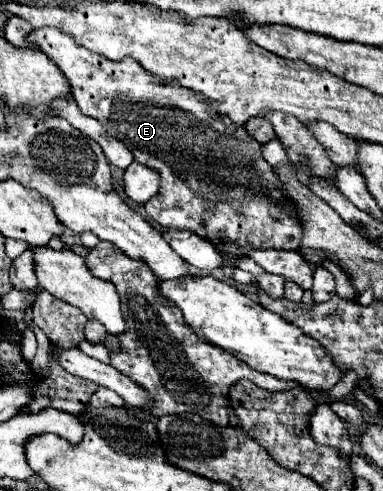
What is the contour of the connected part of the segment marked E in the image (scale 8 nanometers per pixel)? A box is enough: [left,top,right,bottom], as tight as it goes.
[28,28,304,256]

